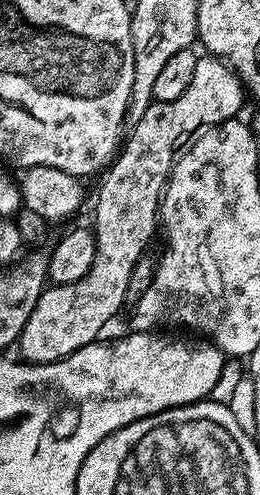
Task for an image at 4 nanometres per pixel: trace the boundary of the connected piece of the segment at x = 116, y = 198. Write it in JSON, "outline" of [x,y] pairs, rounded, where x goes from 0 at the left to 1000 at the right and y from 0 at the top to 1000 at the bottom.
{"outline":[[[788,109],[758,117],[746,156],[731,156],[700,196],[619,208],[588,204],[562,220],[546,244],[488,267],[427,331],[431,354],[396,356],[369,394],[362,535],[346,535],[346,552],[315,568],[173,578],[69,687],[88,731],[204,733],[388,683],[385,667],[458,632],[462,618],[481,618],[500,549],[573,505],[585,473],[604,473],[615,404],[662,331],[758,269],[912,238],[938,200],[938,172],[904,143],[858,119]]]}

